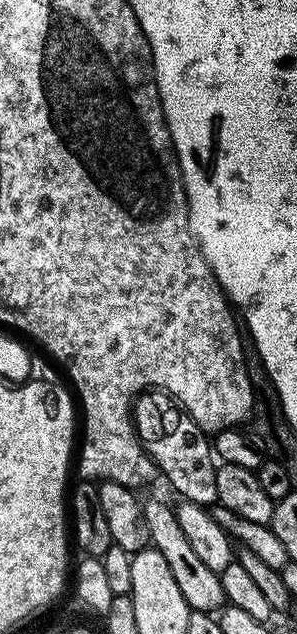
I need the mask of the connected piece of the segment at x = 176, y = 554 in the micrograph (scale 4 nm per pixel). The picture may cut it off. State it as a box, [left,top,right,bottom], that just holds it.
[143,503,224,613]

